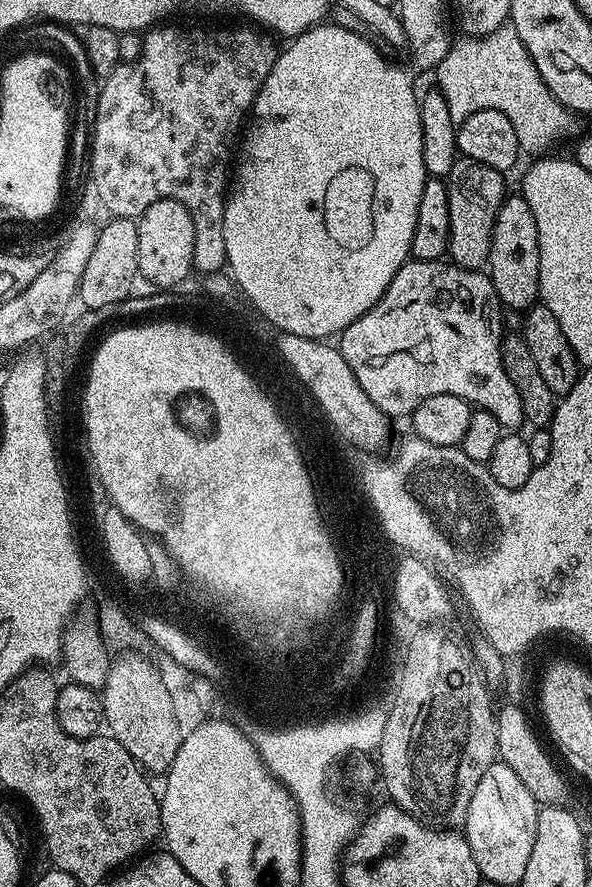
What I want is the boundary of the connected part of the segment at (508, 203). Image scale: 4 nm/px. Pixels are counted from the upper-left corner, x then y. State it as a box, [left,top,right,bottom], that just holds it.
[486,194,540,313]

